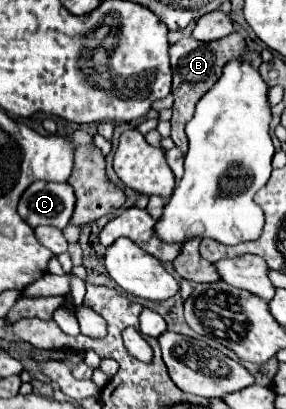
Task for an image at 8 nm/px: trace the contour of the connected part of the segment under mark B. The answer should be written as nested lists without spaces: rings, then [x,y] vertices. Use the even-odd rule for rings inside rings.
[[[230,33],[228,37],[222,37],[218,41],[210,41],[210,43],[202,43],[196,41],[192,37],[184,37],[178,43],[170,45],[170,63],[172,63],[172,71],[174,71],[174,83],[172,83],[172,95],[174,95],[174,115],[172,115],[172,141],[176,143],[178,149],[186,151],[188,149],[188,139],[184,133],[184,125],[190,121],[190,117],[194,115],[194,105],[198,103],[198,99],[214,85],[214,81],[218,81],[218,77],[222,75],[222,65],[226,65],[226,61],[244,55],[246,45],[244,39],[238,33]]]

